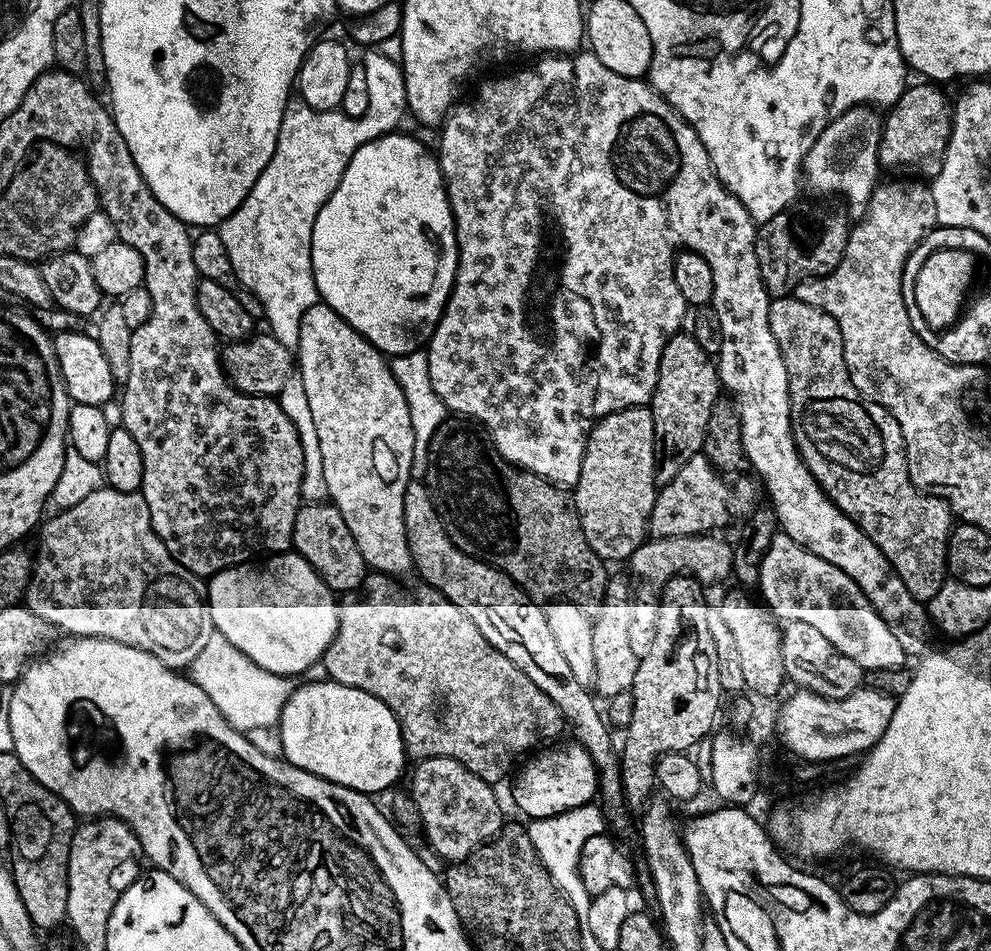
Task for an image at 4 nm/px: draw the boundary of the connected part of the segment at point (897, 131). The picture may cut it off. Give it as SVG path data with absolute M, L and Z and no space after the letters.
M919 82L909 85L896 103L891 105L890 114L885 115L881 125L879 162L885 170L920 180L931 180L940 172L942 156L951 133L952 104L946 101L939 85Z

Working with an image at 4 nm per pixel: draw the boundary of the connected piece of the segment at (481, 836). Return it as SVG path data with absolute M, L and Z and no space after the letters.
M445 756L419 761L412 772L410 795L416 804L419 823L424 823L427 845L445 862L464 860L475 848L499 834L506 817L500 813L497 789L478 774L466 770L462 762Z

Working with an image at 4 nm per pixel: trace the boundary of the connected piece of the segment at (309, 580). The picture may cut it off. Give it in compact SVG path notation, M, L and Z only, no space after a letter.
M295 550L224 568L207 577L206 583L213 629L224 635L231 646L236 646L263 670L282 677L296 678L299 672L315 664L317 667L318 662L323 661L324 652L338 630L341 605L336 604L337 593L328 588L326 582L322 582L312 564L306 562L306 558L302 558Z

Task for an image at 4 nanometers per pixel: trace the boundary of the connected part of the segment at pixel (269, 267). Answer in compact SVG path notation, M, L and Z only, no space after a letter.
M368 48L363 51L360 63L365 71L369 90L370 104L362 116L350 116L337 110L334 112L319 112L306 106L303 100L296 98L289 103L284 111L282 126L278 130L278 142L266 170L254 182L250 194L240 203L220 225L218 231L222 238L222 246L226 246L226 254L230 254L232 269L236 275L239 287L252 293L262 306L263 319L268 320L267 331L282 346L293 350L298 346L298 332L302 322L302 314L310 310L310 306L318 303L314 270L312 269L312 231L314 218L318 218L318 210L334 194L338 182L342 182L342 174L346 174L346 166L354 154L366 142L388 135L399 126L400 120L407 113L407 97L380 96L380 90L396 90L402 92L405 88L405 76L401 63L392 61L378 48Z

